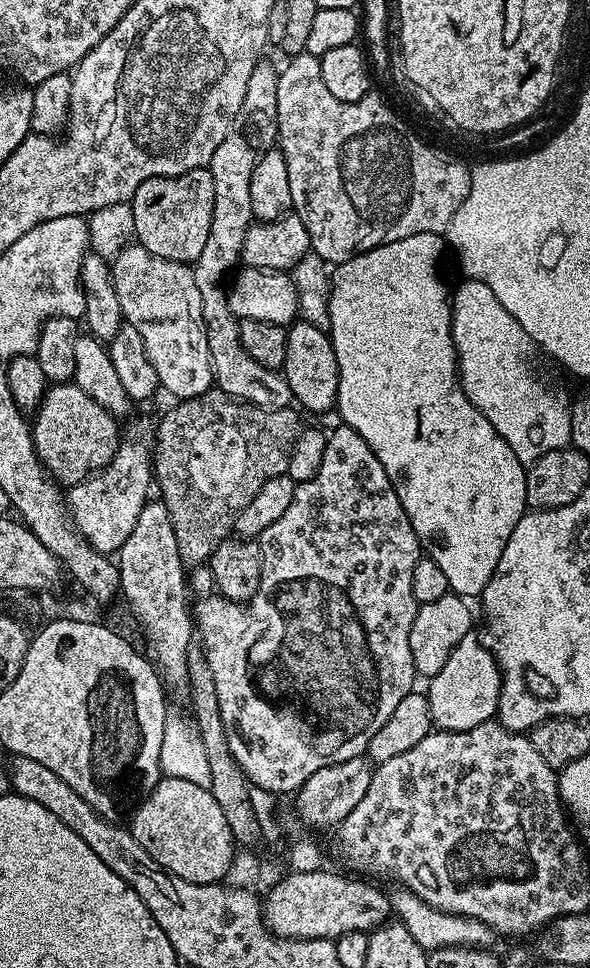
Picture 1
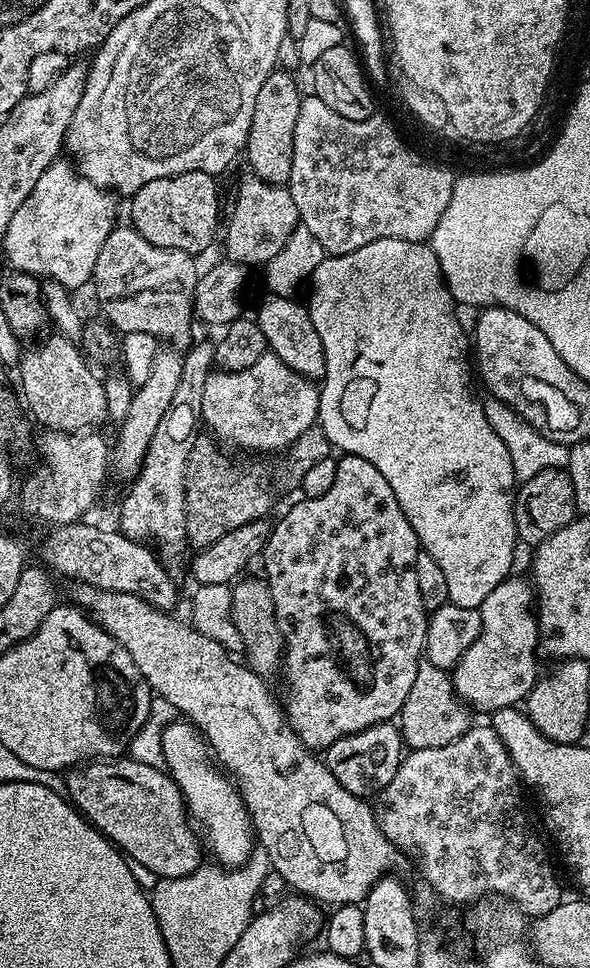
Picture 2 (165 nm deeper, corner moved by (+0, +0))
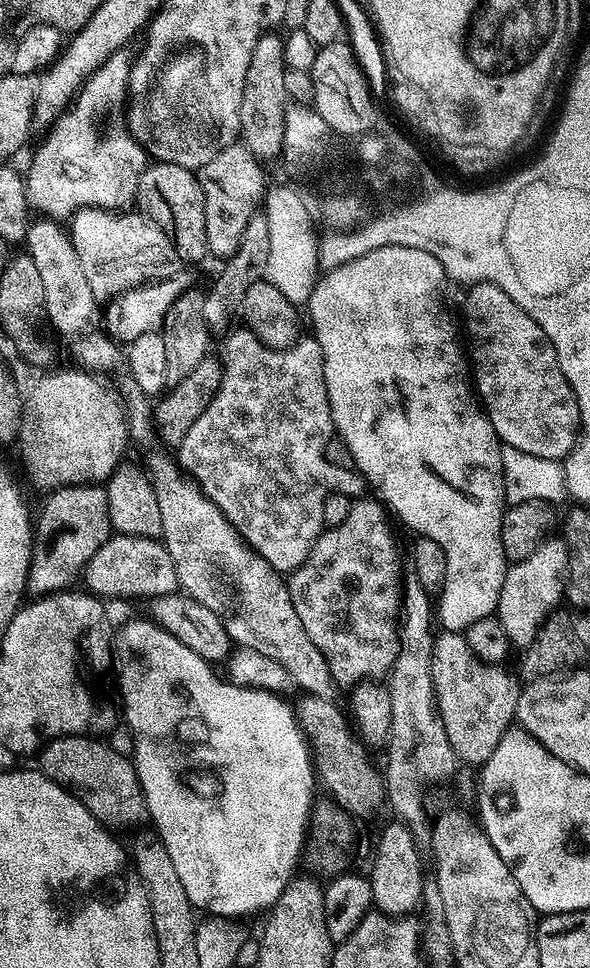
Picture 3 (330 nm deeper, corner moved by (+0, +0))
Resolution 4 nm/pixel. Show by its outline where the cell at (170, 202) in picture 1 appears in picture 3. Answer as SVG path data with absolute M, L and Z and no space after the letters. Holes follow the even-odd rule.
M149 163L138 182L136 200L147 216L171 238L181 261L200 260L209 255L206 242L206 206L197 173L190 168L173 164Z

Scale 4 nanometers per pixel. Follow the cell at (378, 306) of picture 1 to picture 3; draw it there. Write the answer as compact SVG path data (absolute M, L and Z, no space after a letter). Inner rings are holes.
M387 244L378 250L370 250L368 254L362 254L360 258L354 258L352 262L327 269L317 279L314 290L310 294L306 305L306 316L307 319L308 316L312 319L311 335L322 350L326 394L330 398L335 435L344 440L346 446L350 446L355 471L367 483L369 480L376 487L375 495L383 501L389 513L397 521L400 519L412 531L412 534L425 536L438 542L438 546L442 546L446 558L446 582L438 594L438 624L445 632L460 632L466 630L478 618L486 618L495 613L498 598L502 594L502 582L506 578L510 562L504 557L502 550L502 518L506 507L502 454L500 453L502 445L470 383L470 364L466 359L461 337L460 340L456 337L456 324L452 321L447 306L444 305L444 284L446 285L444 267L442 262L438 262L438 258L434 258L434 254L426 254L426 250L414 250L410 246Z

